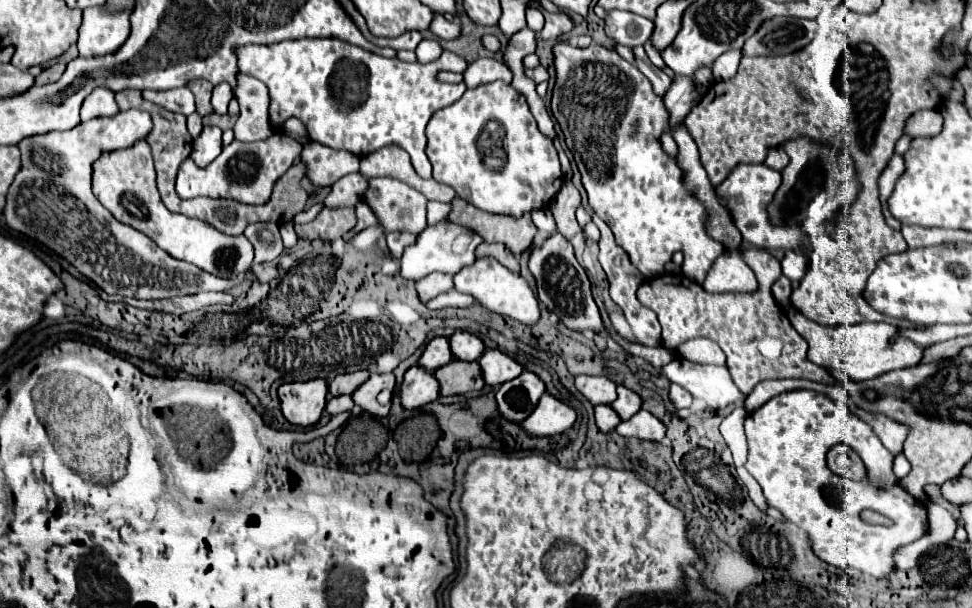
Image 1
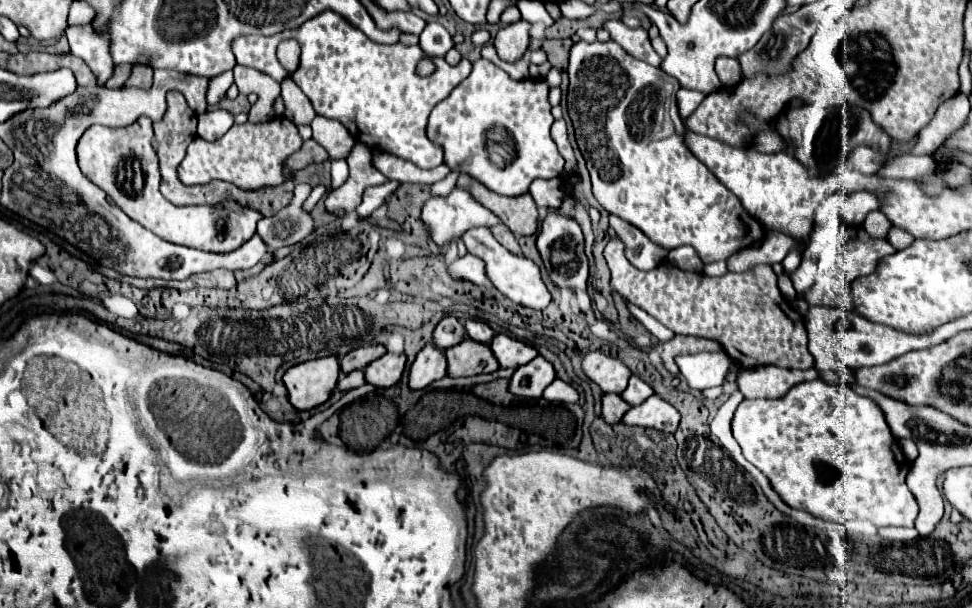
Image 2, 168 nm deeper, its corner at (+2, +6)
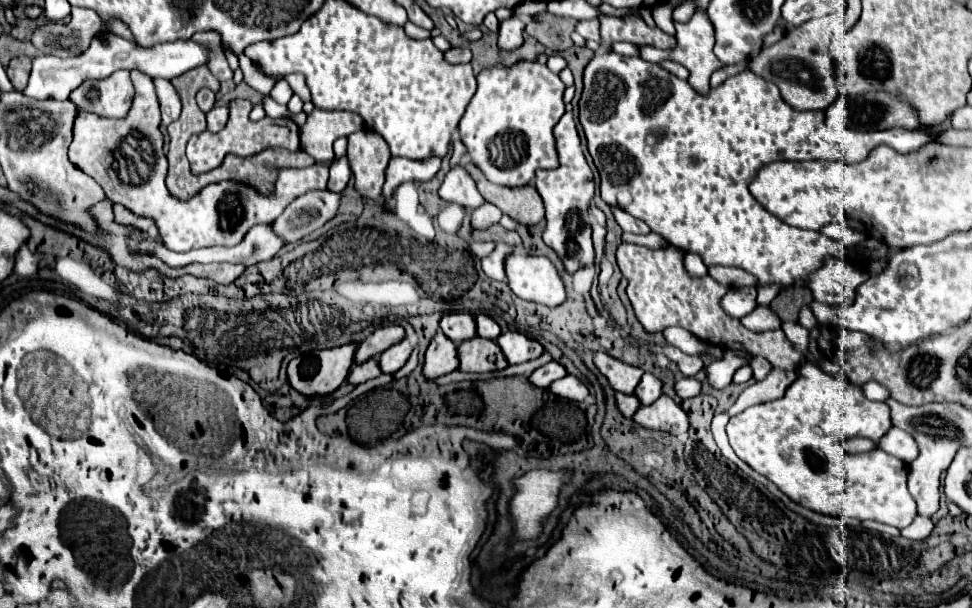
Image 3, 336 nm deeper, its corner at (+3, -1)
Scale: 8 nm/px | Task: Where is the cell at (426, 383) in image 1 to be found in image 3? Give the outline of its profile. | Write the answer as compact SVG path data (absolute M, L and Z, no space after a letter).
M438 330L438 334L432 338L428 350L426 350L426 360L424 360L424 376L428 380L436 380L442 374L448 374L458 368L458 344L446 338Z

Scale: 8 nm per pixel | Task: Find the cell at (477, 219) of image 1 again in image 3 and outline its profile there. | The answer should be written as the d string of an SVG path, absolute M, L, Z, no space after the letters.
M466 162L466 170L476 180L484 200L496 204L510 218L518 220L524 226L538 224L544 218L544 204L534 186L496 186L482 174L482 170L478 170L478 166L474 166L474 162Z

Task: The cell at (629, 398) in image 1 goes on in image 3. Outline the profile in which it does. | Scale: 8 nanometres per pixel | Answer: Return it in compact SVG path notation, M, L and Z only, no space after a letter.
M646 372L642 376L642 380L640 380L640 384L638 384L638 388L636 388L634 394L640 398L640 402L644 406L648 406L648 404L656 402L662 396L662 380L658 376Z

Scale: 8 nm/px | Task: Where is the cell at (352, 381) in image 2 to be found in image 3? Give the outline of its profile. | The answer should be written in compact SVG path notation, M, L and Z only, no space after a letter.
M376 356L376 358L370 358L370 362L354 364L352 370L350 370L350 374L348 374L348 382L354 384L354 386L358 386L358 384L362 384L362 382L366 382L370 378L380 376L380 374L382 374L382 370L378 368L378 356Z

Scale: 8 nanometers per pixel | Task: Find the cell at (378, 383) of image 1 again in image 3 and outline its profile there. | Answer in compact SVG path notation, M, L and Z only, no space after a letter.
M406 338L402 342L390 346L388 350L384 350L380 354L380 368L382 368L382 372L394 374L396 370L400 370L406 364L410 352L412 352L412 344Z

